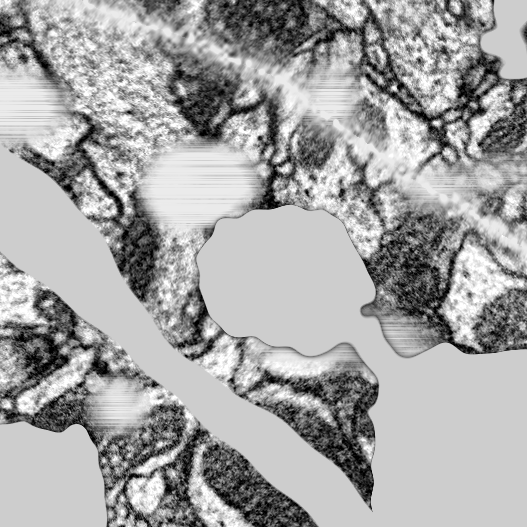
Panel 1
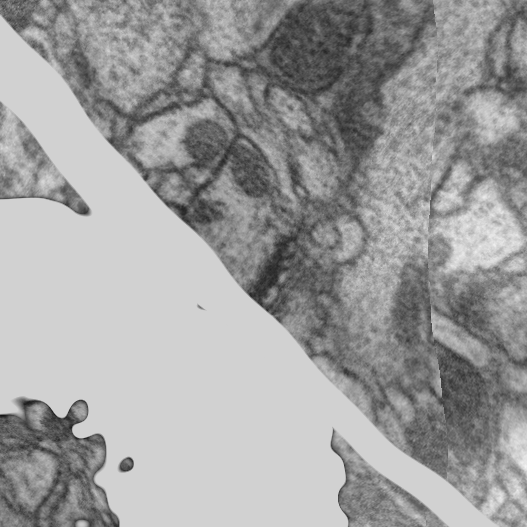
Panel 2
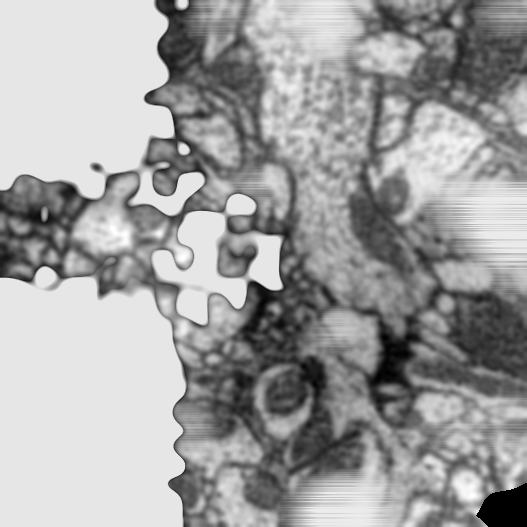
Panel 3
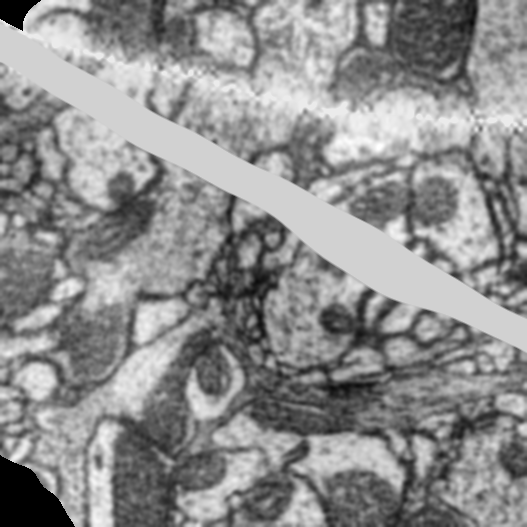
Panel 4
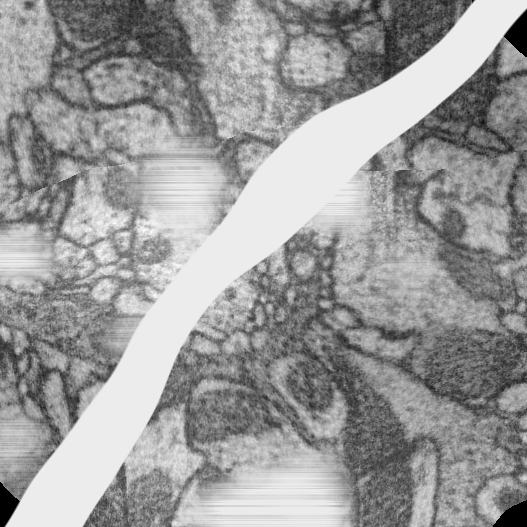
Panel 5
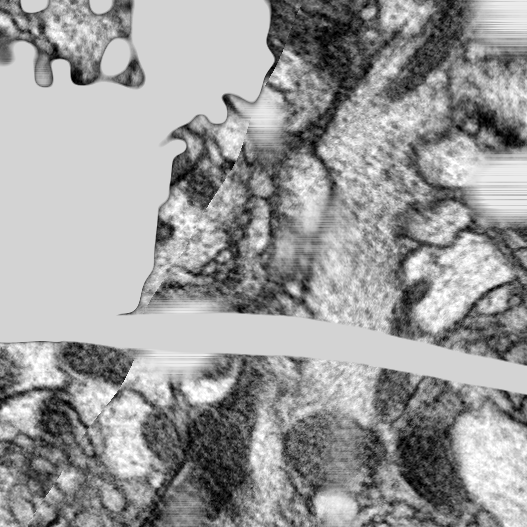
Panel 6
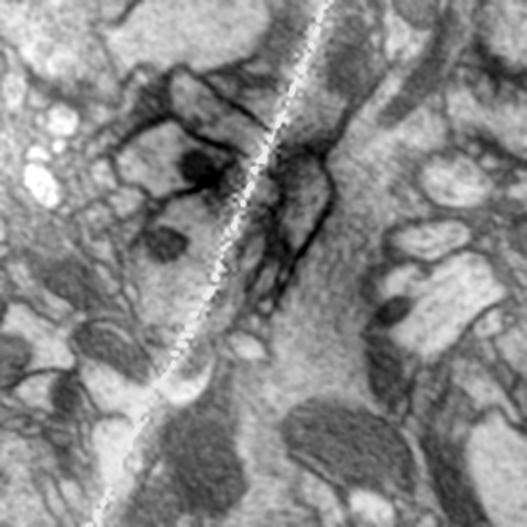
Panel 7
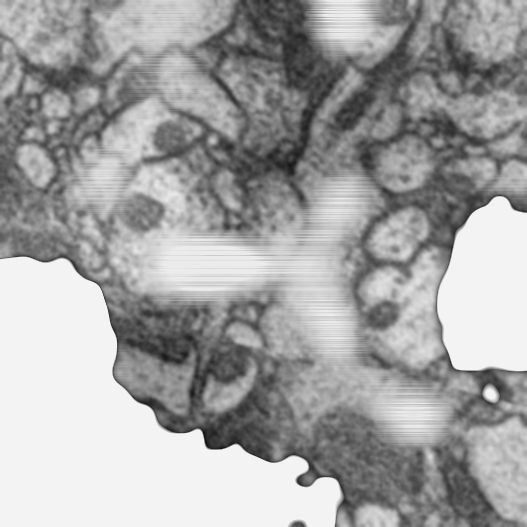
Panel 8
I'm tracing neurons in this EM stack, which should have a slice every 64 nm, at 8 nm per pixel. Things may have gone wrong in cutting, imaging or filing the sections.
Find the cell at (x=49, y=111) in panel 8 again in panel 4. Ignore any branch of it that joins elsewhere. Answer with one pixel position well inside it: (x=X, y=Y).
(x=525, y=250)

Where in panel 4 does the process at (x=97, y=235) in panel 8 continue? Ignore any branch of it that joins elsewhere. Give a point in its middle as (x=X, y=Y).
(x=401, y=349)

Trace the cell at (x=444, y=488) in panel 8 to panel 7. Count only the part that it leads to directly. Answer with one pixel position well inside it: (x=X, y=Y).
(x=416, y=447)

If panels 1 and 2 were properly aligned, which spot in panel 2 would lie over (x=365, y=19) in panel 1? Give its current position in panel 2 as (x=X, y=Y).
(x=207, y=45)

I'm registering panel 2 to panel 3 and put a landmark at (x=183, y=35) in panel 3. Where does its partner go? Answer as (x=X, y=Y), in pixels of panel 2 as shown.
(x=323, y=60)

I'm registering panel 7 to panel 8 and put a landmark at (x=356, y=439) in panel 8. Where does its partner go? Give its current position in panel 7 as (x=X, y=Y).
(x=338, y=428)

